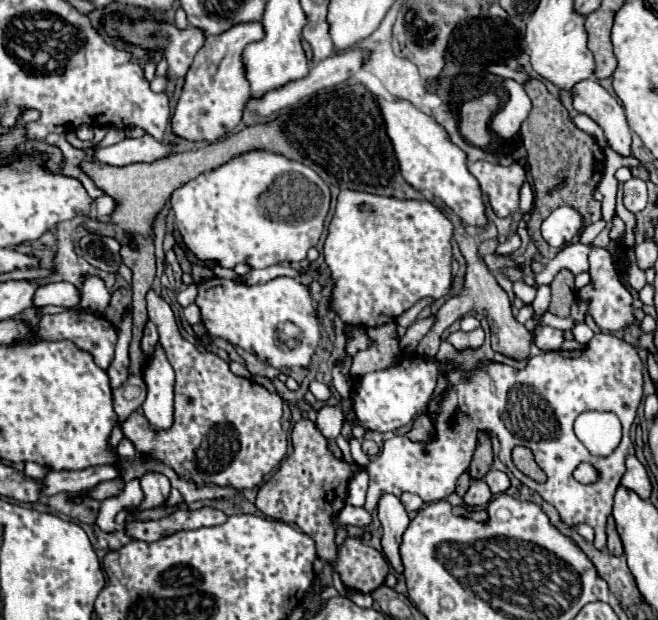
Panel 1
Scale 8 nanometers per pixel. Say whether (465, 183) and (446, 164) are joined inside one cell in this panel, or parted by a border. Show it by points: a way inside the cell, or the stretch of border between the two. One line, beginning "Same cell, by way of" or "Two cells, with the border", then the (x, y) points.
Same cell, by way of (455, 174)

